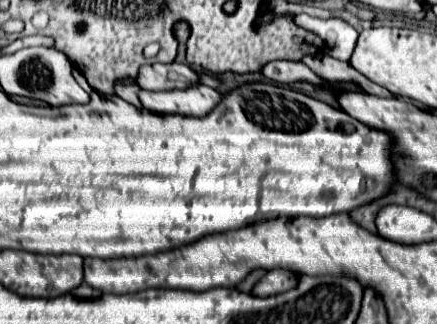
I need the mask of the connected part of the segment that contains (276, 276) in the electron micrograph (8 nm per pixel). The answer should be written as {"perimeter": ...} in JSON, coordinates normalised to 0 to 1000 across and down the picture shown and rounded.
{"perimeter":[[[625,830],[616,836],[579,892],[579,910],[588,917],[620,917],[629,904],[652,904],[657,892],[670,892],[680,880],[680,849],[652,830]]]}

